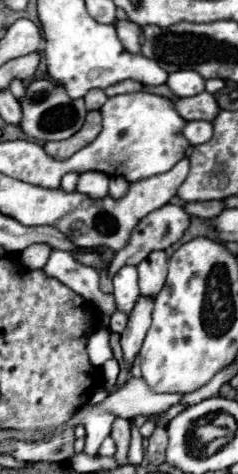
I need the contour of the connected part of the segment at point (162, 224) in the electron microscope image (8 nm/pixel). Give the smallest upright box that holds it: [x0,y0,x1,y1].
[109,204,191,276]

